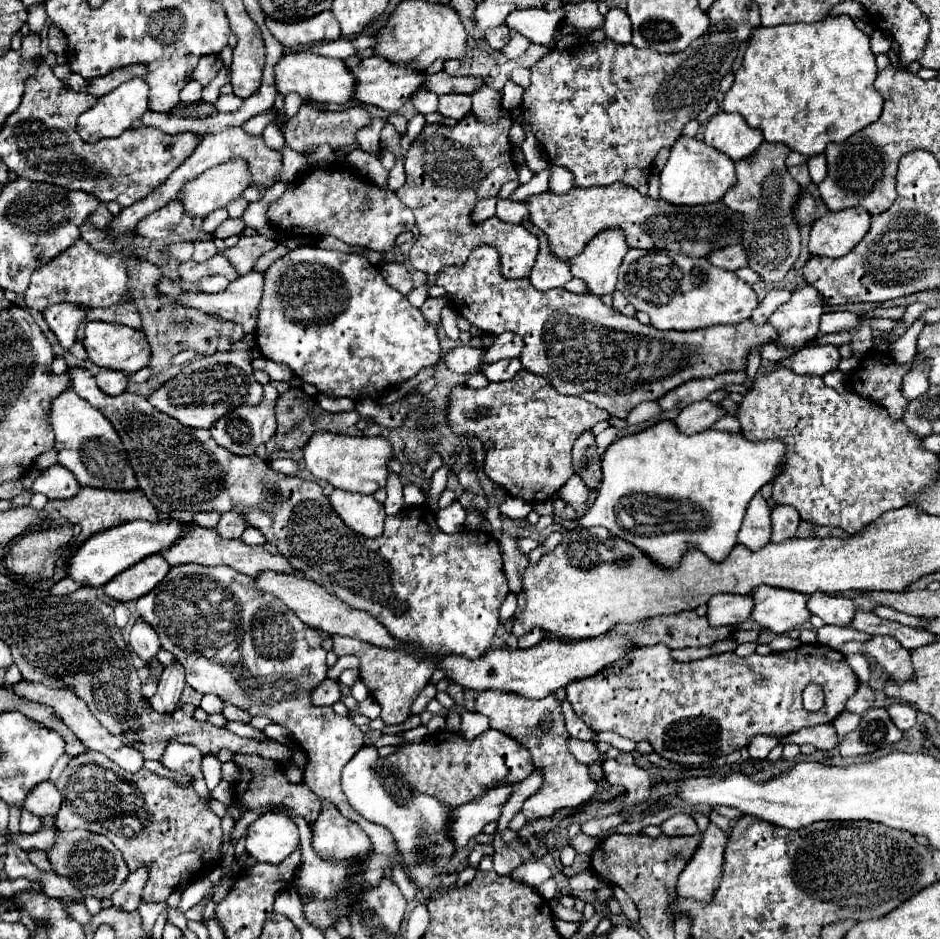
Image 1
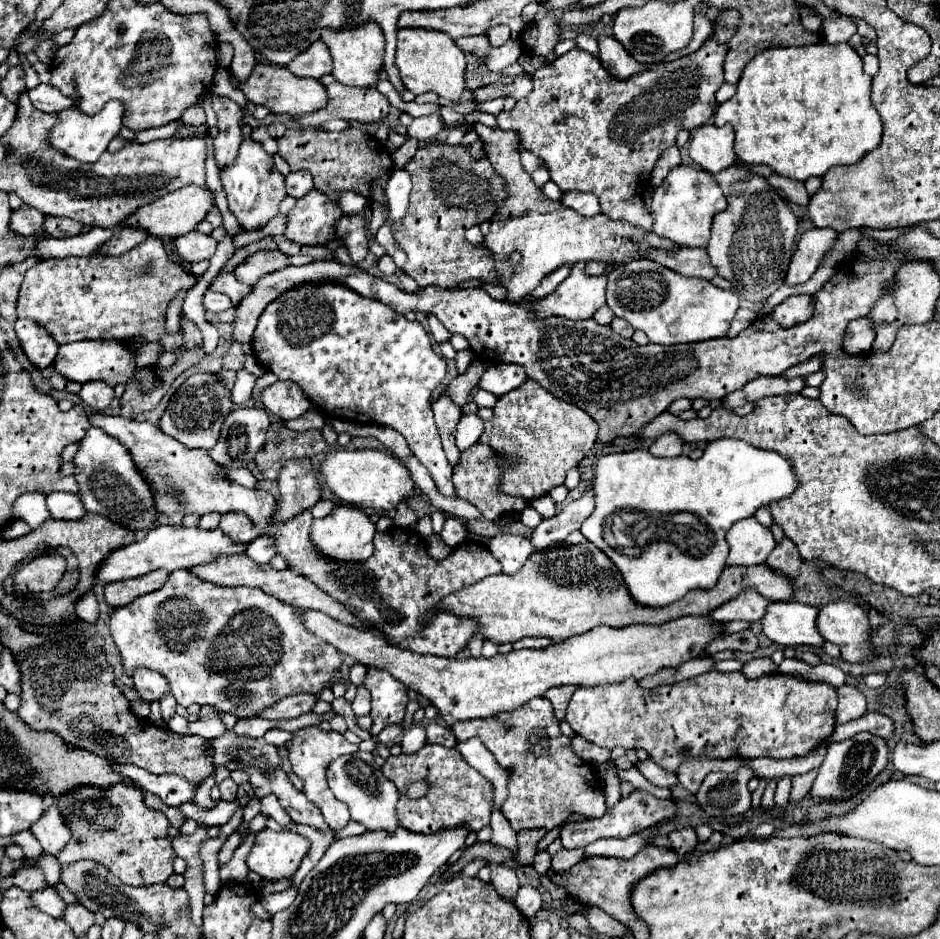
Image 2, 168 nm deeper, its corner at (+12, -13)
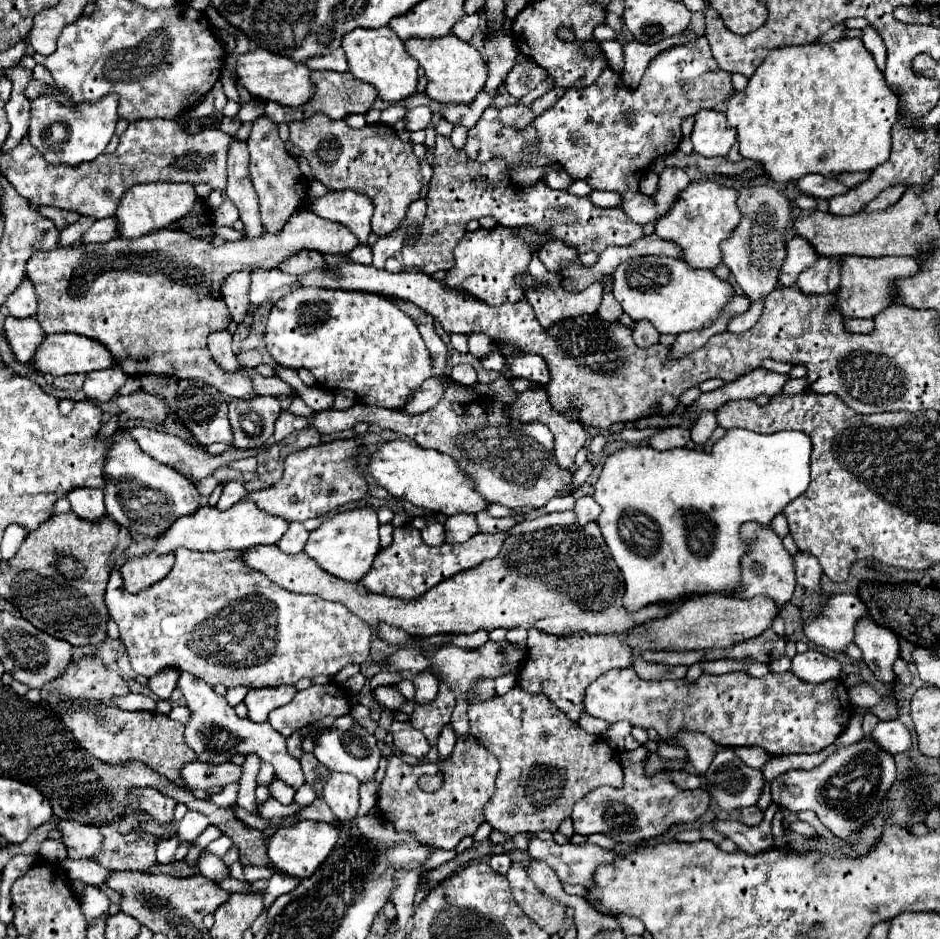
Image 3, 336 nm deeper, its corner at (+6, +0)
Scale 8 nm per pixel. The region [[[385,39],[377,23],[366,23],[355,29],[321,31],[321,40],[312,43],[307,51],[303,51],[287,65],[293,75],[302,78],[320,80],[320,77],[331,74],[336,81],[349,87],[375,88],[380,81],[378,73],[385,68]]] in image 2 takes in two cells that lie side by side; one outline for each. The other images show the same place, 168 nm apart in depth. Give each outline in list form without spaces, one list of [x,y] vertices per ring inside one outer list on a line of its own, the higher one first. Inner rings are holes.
[[[366,23],[355,29],[321,31],[321,41],[328,46],[333,60],[332,76],[349,87],[375,88],[380,81],[378,73],[385,68],[385,39],[377,23]]]
[[[315,41],[307,51],[303,51],[287,65],[293,75],[302,78],[320,80],[326,74],[332,74],[333,60],[328,46],[323,41]]]

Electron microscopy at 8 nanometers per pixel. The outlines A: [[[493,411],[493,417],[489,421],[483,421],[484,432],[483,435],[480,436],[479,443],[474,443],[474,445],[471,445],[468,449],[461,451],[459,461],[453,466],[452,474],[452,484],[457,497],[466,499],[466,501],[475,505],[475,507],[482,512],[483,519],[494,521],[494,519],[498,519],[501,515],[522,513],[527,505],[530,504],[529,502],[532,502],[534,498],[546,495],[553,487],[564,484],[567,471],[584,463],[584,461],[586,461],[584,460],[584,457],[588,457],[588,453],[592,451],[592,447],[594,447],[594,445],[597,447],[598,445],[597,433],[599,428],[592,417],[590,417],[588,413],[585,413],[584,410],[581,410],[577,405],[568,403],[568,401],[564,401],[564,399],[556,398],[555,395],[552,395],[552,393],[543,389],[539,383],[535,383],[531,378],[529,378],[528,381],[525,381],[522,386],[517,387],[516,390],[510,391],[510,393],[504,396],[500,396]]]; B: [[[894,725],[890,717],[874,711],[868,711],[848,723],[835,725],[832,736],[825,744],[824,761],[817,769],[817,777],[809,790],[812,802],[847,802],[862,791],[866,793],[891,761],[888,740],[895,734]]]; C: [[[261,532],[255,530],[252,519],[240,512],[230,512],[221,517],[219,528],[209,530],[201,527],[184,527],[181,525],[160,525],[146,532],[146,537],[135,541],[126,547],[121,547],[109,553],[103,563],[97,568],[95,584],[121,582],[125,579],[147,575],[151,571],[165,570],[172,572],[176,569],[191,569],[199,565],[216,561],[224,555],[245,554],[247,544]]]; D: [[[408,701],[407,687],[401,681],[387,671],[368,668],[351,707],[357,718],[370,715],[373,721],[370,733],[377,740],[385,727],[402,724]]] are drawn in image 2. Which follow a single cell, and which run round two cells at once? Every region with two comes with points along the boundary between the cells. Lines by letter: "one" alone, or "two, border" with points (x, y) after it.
A: two, border (479, 442), (488, 444), (502, 456), (500, 488), (506, 494), (520, 496), (529, 501)
B: two, border (887, 741), (871, 732), (860, 731), (852, 736), (828, 742)
C: two, border (218, 528), (224, 530), (238, 542), (246, 544)
D: two, border (362, 686), (370, 693), (371, 707), (369, 714)

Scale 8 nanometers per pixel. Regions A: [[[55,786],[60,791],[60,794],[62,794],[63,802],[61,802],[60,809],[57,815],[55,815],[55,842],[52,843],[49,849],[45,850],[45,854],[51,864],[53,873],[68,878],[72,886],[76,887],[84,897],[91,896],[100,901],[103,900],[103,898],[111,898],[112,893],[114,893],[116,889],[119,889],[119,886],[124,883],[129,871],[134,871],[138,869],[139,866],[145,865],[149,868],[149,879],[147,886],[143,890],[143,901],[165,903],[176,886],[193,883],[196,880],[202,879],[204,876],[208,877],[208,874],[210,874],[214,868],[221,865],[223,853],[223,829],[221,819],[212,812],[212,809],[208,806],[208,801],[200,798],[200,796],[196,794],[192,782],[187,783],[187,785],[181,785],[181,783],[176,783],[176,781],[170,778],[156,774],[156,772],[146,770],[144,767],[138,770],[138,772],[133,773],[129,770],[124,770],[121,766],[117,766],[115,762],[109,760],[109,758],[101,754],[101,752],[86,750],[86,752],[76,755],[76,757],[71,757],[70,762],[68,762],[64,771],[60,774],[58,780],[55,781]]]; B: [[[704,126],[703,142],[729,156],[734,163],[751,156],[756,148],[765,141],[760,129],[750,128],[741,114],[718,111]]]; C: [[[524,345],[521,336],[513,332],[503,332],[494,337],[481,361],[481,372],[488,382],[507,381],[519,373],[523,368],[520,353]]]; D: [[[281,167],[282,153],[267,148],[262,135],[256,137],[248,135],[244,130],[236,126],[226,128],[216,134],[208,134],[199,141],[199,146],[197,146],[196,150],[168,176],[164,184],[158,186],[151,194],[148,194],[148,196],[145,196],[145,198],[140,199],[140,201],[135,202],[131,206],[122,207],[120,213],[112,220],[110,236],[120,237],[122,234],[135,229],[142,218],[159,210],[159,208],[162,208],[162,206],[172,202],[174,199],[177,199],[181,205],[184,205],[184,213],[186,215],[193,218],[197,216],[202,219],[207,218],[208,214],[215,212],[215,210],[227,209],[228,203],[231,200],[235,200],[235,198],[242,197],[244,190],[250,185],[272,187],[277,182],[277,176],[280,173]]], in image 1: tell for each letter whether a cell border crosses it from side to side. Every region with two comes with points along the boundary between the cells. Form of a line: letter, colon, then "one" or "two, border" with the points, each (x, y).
A: two, border (56, 829), (66, 831), (83, 828), (104, 835), (121, 853), (128, 871)
B: one
C: two, border (519, 359), (517, 357), (501, 358), (485, 364), (482, 368)
D: two, border (252, 184), (247, 163), (236, 156), (206, 169), (188, 181), (179, 190), (177, 198)

